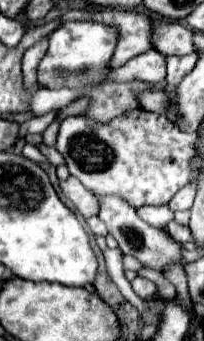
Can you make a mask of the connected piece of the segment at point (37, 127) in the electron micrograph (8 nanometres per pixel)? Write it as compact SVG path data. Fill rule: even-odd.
M59 110L51 111L41 117L32 118L24 122L19 129L18 139L26 134L42 134L44 130L53 122Z

